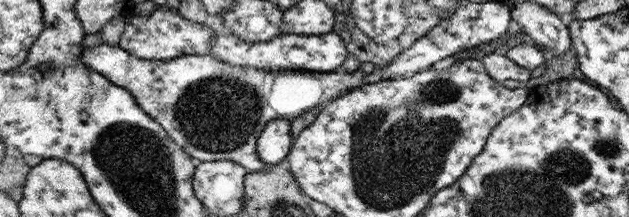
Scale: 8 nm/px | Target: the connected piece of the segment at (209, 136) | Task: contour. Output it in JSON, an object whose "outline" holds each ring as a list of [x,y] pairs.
{"outline":[[[107,43],[88,48],[83,60],[109,77],[114,84],[133,92],[141,107],[163,124],[173,139],[198,163],[232,160],[244,165],[248,172],[262,172],[264,168],[268,168],[268,164],[261,161],[257,152],[257,140],[270,121],[286,118],[292,120],[302,116],[314,106],[329,103],[363,84],[374,83],[381,76],[381,68],[376,68],[369,75],[365,75],[362,69],[351,73],[341,70],[321,73],[293,70],[268,72],[252,67],[235,67],[212,54],[192,54],[172,60],[146,60],[128,52],[120,44],[110,46]]]}

